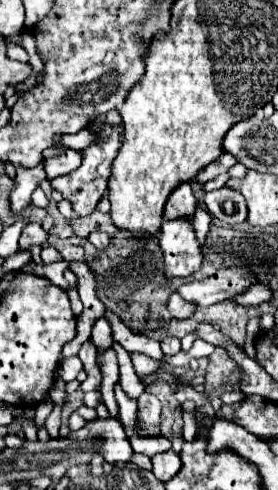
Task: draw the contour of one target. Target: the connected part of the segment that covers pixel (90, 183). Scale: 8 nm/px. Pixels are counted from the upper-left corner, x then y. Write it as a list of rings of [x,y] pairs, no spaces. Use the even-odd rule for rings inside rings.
[[[95,120],[93,124],[89,124],[89,130],[93,134],[97,134],[97,142],[87,146],[85,150],[81,150],[81,166],[77,170],[73,170],[71,174],[65,174],[65,176],[59,176],[55,180],[51,180],[51,186],[61,192],[61,196],[65,200],[71,202],[73,210],[77,216],[87,216],[95,210],[97,202],[103,198],[105,190],[107,190],[107,180],[111,176],[111,164],[117,156],[117,150],[121,146],[121,128],[119,126],[111,126],[107,124],[105,120]]]

